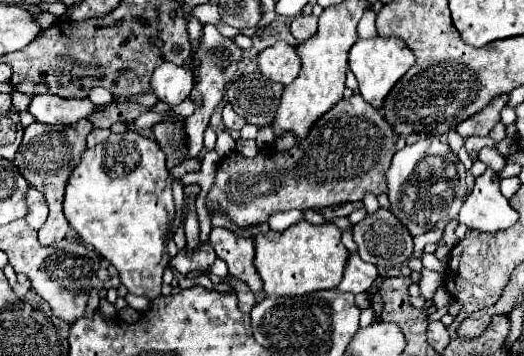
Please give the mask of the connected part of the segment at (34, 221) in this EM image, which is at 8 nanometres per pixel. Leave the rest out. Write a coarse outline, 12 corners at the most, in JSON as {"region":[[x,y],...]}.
{"region":[[29,188],[27,224],[39,230],[47,218],[45,196]]}

